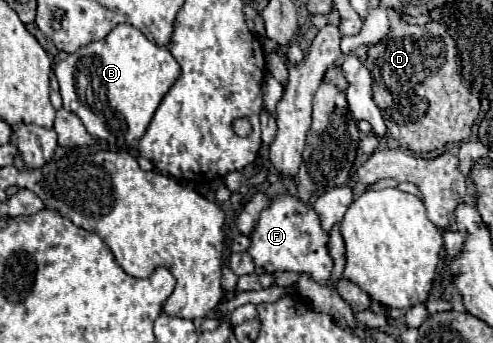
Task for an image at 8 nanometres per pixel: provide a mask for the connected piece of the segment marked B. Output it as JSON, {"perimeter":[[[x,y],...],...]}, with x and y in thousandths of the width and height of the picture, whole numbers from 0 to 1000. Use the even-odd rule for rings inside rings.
{"perimeter":[[[241,70],[209,117],[164,134],[108,198],[128,280],[128,315],[156,332],[189,402],[249,426],[278,414],[331,280],[355,245],[367,198],[351,157],[262,70]]]}

